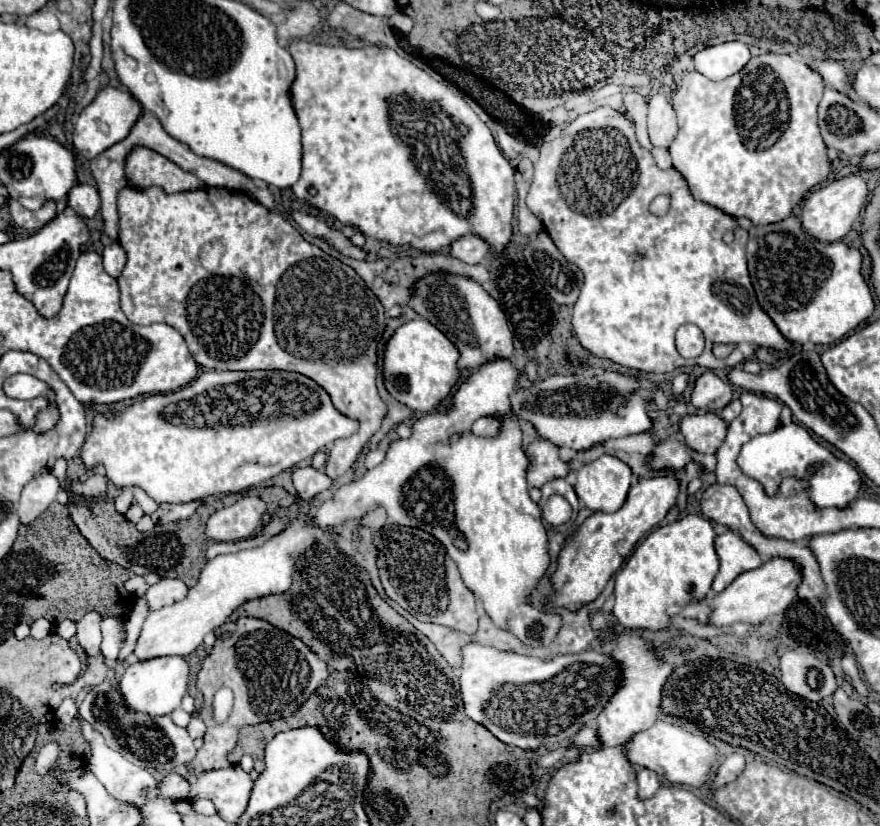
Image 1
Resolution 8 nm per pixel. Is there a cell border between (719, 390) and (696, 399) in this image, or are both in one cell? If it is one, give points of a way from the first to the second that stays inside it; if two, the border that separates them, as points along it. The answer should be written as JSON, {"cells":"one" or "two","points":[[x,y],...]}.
{"cells":"one","points":[[707,392]]}

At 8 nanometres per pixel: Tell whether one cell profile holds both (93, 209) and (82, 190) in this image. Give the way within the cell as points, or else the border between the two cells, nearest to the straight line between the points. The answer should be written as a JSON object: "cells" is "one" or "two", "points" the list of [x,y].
{"cells":"one","points":[[88,205]]}

